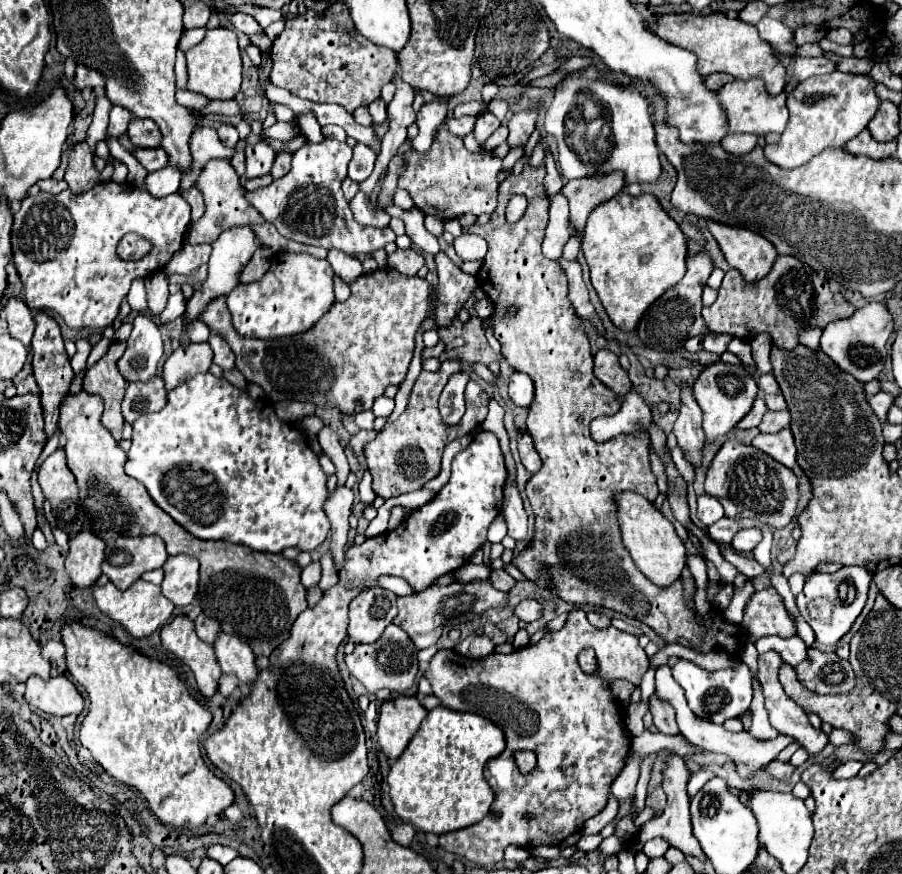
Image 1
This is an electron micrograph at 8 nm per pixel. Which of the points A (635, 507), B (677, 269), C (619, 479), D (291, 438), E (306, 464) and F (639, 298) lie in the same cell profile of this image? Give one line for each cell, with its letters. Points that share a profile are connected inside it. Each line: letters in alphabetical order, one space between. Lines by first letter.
A
B F
C
D E

